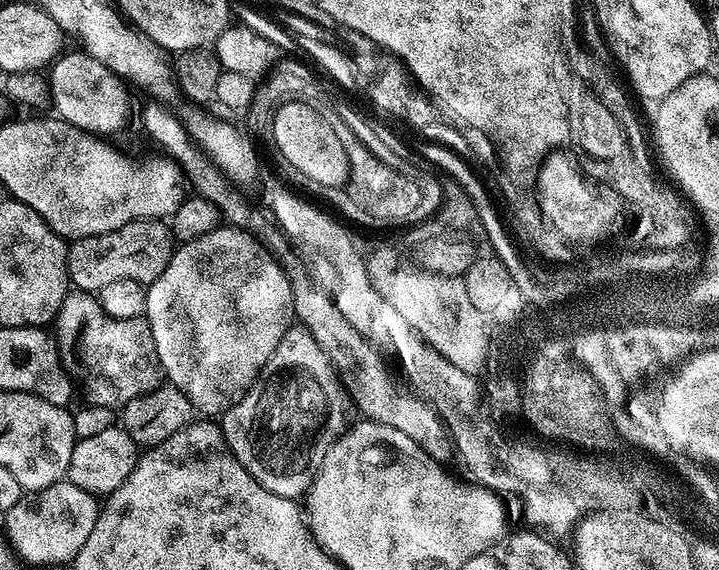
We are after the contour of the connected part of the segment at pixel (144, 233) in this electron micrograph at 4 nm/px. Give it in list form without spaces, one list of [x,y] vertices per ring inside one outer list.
[[[135,224],[134,227],[124,228],[112,236],[94,240],[89,244],[82,244],[77,248],[67,249],[62,256],[61,268],[64,271],[65,281],[78,288],[95,290],[106,286],[106,282],[126,282],[130,286],[143,290],[150,282],[154,282],[154,274],[158,274],[158,270],[162,270],[169,255],[168,234],[163,227],[154,224]]]

